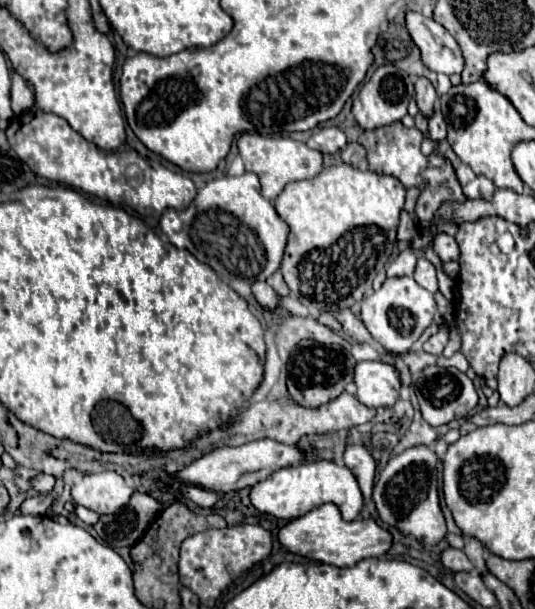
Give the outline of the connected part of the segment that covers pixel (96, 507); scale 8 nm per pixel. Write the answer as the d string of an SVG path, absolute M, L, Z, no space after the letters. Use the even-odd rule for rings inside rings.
M98 472L84 474L72 486L72 498L76 504L86 506L98 514L112 514L118 508L126 506L130 500L132 488L126 486L124 478L116 472Z

